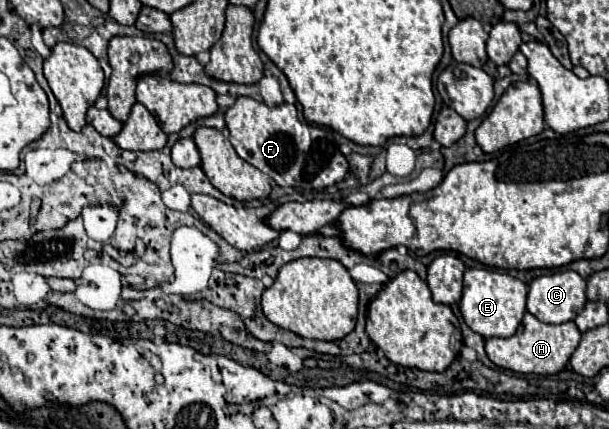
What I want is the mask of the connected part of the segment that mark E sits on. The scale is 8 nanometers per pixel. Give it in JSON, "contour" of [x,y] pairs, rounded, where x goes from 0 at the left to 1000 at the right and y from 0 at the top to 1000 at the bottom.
{"contour":[[[765,627],[755,730],[765,758],[795,790],[837,786],[847,776],[864,730],[864,664],[854,650],[814,627]]]}

